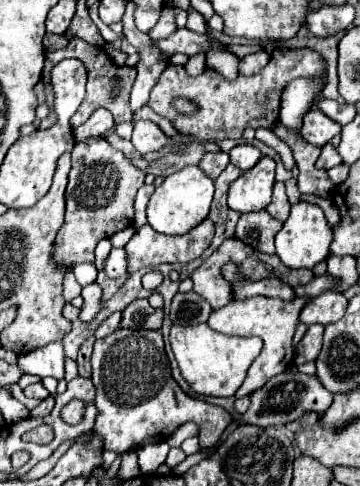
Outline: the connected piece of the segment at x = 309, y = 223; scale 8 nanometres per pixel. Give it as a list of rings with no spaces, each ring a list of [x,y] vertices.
[[[308,202],[294,204],[282,230],[276,234],[276,254],[288,268],[314,268],[328,256],[330,244],[332,244],[332,228],[324,212]]]

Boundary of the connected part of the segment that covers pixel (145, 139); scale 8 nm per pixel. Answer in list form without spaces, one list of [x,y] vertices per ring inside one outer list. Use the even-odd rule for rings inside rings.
[[[138,120],[134,122],[132,144],[140,154],[146,154],[146,152],[156,152],[168,146],[168,138],[160,128],[154,128],[154,122]]]

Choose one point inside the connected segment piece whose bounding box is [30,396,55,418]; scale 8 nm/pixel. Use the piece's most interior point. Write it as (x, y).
(45, 407)

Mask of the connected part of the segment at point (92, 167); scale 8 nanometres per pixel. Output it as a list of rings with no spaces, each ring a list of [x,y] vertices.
[[[88,138],[72,150],[72,168],[66,188],[66,220],[56,236],[58,266],[72,268],[78,262],[94,262],[94,248],[100,240],[134,224],[134,196],[146,174],[104,138]]]

